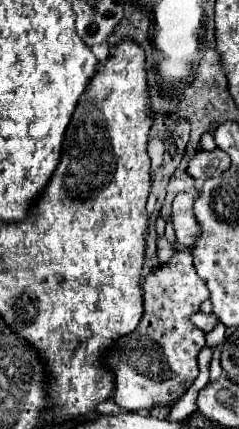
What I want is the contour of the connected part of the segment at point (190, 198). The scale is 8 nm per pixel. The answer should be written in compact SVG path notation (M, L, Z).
M190 189L186 193L178 193L174 203L172 203L174 233L176 233L178 243L186 245L186 247L190 247L196 241L198 231L200 231L200 227L194 219L194 213L192 213L192 203L196 197L198 197L198 191Z

